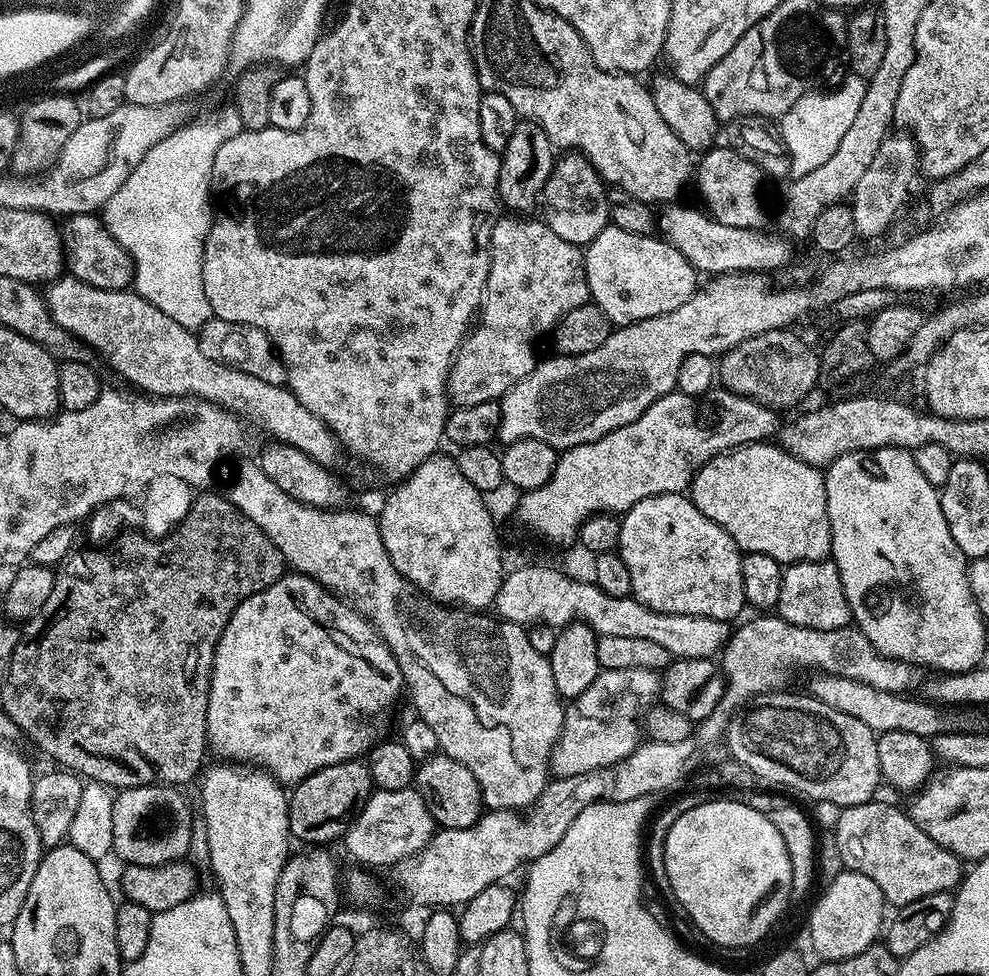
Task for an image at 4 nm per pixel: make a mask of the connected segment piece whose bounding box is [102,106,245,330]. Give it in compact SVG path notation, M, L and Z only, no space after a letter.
M235 107L220 108L209 120L185 122L172 131L158 146L154 146L134 166L130 178L114 190L114 198L105 202L102 219L106 230L128 252L132 260L134 291L146 302L158 306L162 314L170 314L178 326L189 330L203 328L207 320L213 319L212 307L206 298L206 286L202 286L202 254L204 243L208 237L210 208L208 212L208 195L214 192L212 183L212 167L214 154L218 154L222 142L234 138L239 132L245 131L242 118L238 118Z

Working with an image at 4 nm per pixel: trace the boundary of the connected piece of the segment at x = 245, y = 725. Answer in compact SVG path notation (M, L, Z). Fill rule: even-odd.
M285 574L271 584L266 590L246 598L234 610L226 630L222 630L222 638L218 638L218 646L212 663L212 677L208 687L208 705L206 706L206 730L208 731L208 748L216 751L217 757L228 762L243 762L269 772L284 786L295 786L310 774L322 770L326 766L334 766L338 762L355 760L363 757L373 744L377 743L376 728L372 725L371 716L376 716L387 704L395 702L402 696L404 679L398 670L398 662L394 654L384 644L383 638L376 633L370 621L362 613L357 612L347 599L328 591L316 580L299 574Z

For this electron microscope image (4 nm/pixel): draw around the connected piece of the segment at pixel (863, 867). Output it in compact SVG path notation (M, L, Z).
M880 798L868 800L862 806L842 808L834 839L843 867L849 872L866 874L882 890L889 905L903 906L930 894L952 892L962 879L960 857L949 848L938 846L905 809L903 812L892 804L883 804Z

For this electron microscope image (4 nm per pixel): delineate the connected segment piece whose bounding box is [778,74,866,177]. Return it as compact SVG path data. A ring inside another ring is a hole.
M849 75L844 83L831 90L813 90L804 96L785 116L779 117L778 136L783 147L788 149L788 162L793 177L810 174L810 170L818 170L826 158L838 150L838 142L842 142L846 130L858 115L858 106L862 106L865 77ZM780 124L780 128L779 128Z

